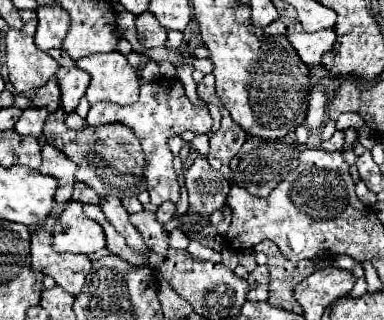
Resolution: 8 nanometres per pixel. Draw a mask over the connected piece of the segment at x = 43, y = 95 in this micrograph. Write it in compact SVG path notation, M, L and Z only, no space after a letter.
M50 78L36 94L32 96L32 106L44 106L50 112L60 108L60 86L56 78Z

